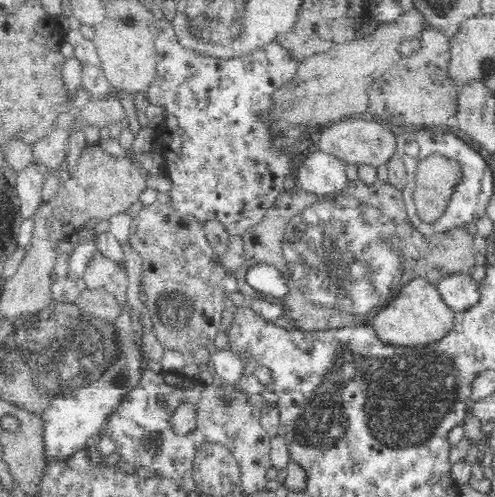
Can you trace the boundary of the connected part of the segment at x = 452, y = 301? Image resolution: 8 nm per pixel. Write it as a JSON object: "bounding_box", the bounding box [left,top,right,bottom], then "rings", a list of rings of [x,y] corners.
{"bounding_box":[437,274,479,312],"rings":[[[469,274],[446,275],[438,281],[437,289],[444,302],[455,312],[466,311],[479,302],[478,285]]]}

